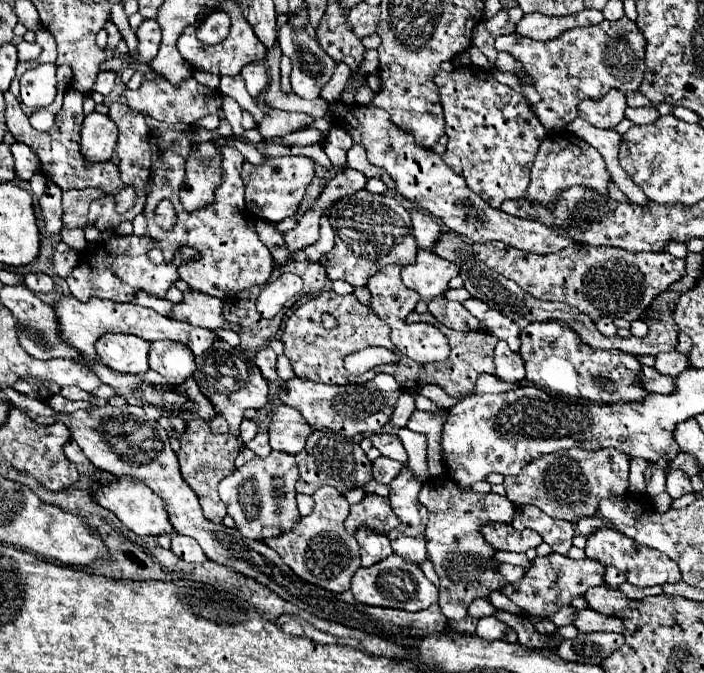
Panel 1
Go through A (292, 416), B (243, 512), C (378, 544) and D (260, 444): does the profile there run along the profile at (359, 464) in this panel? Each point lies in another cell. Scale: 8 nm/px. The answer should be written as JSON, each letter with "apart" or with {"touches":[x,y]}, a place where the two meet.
{"A":{"touches":[304,445]},"B":{"touches":[298,475]},"C":"apart","D":"apart"}

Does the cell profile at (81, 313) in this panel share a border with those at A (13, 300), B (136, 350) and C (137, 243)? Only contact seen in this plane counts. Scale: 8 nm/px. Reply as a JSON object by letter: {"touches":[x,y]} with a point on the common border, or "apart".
{"A":{"touches":[66,341]},"B":{"touches":[118,333]},"C":{"touches":[99,298]}}

